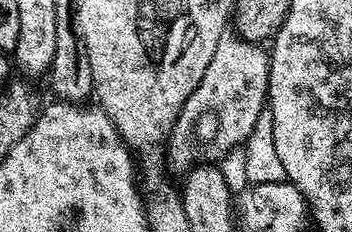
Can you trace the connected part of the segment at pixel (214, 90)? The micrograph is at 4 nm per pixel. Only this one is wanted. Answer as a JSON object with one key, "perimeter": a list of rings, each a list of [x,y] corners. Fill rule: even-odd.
{"perimeter":[[[225,34],[214,50],[214,58],[194,94],[186,98],[180,116],[166,141],[166,156],[181,174],[197,162],[220,162],[227,152],[247,144],[259,115],[268,102],[270,56],[259,43],[246,41],[239,34]]]}

